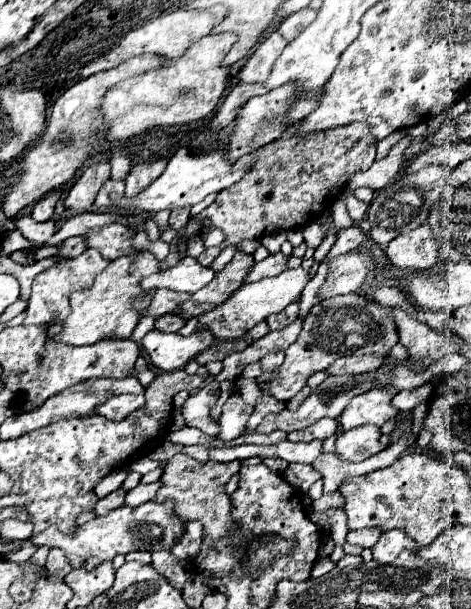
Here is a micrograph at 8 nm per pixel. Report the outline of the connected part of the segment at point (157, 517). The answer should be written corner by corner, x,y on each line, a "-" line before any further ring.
144,502
136,508
120,506
112,510
108,516
98,516
92,522
84,524
76,530
76,534
62,534
56,526
50,526
42,534
34,534
30,540
36,546
60,548
64,550
72,568
94,570
98,564
112,560
118,554
128,554
134,550
170,550
186,532
184,522
174,512
174,502

